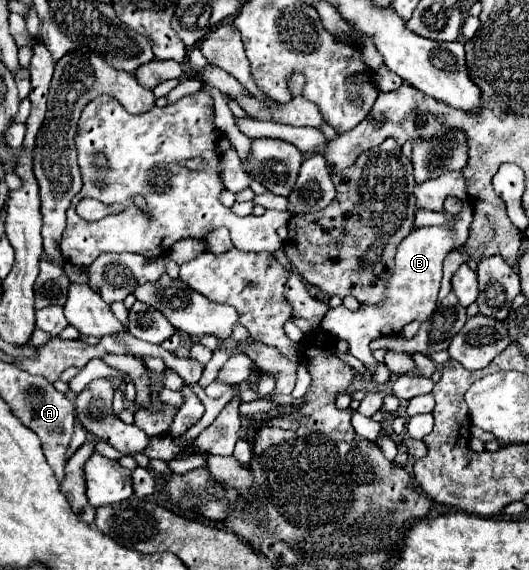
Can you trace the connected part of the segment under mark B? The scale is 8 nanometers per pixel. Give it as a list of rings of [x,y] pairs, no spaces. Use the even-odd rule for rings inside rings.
[[[464,199],[460,217],[454,217],[454,227],[448,225],[440,227],[418,227],[400,243],[396,251],[396,267],[388,279],[388,295],[379,305],[361,304],[356,313],[348,310],[344,305],[331,308],[324,315],[320,327],[332,333],[338,339],[346,339],[350,343],[350,353],[360,359],[368,369],[370,379],[374,379],[377,361],[369,348],[370,341],[378,339],[380,335],[394,335],[400,333],[404,325],[412,321],[426,321],[430,313],[436,309],[438,303],[438,289],[442,279],[442,261],[454,249],[462,247],[468,239],[468,225],[472,221],[472,205]]]

